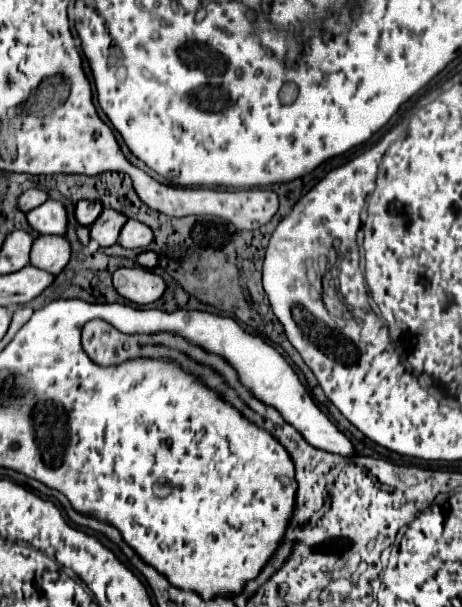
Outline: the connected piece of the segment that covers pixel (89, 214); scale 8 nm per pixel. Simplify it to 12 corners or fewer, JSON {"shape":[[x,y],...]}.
{"shape":[[80,200],[76,220],[90,226],[104,206],[100,200]]}

